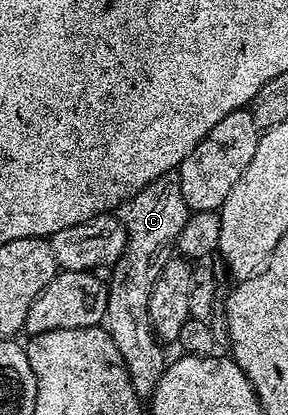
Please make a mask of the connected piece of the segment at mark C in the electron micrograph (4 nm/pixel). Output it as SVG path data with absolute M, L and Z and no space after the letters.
M174 174L148 182L140 194L128 198L116 210L118 221L126 231L126 253L113 264L111 276L108 276L110 293L104 327L112 342L116 342L116 350L120 350L120 358L124 358L132 390L136 390L140 398L153 396L168 363L168 356L162 353L163 341L159 340L150 324L148 302L152 298L152 286L156 286L160 270L164 270L171 260L180 230L184 230L184 222L190 213L180 182Z

